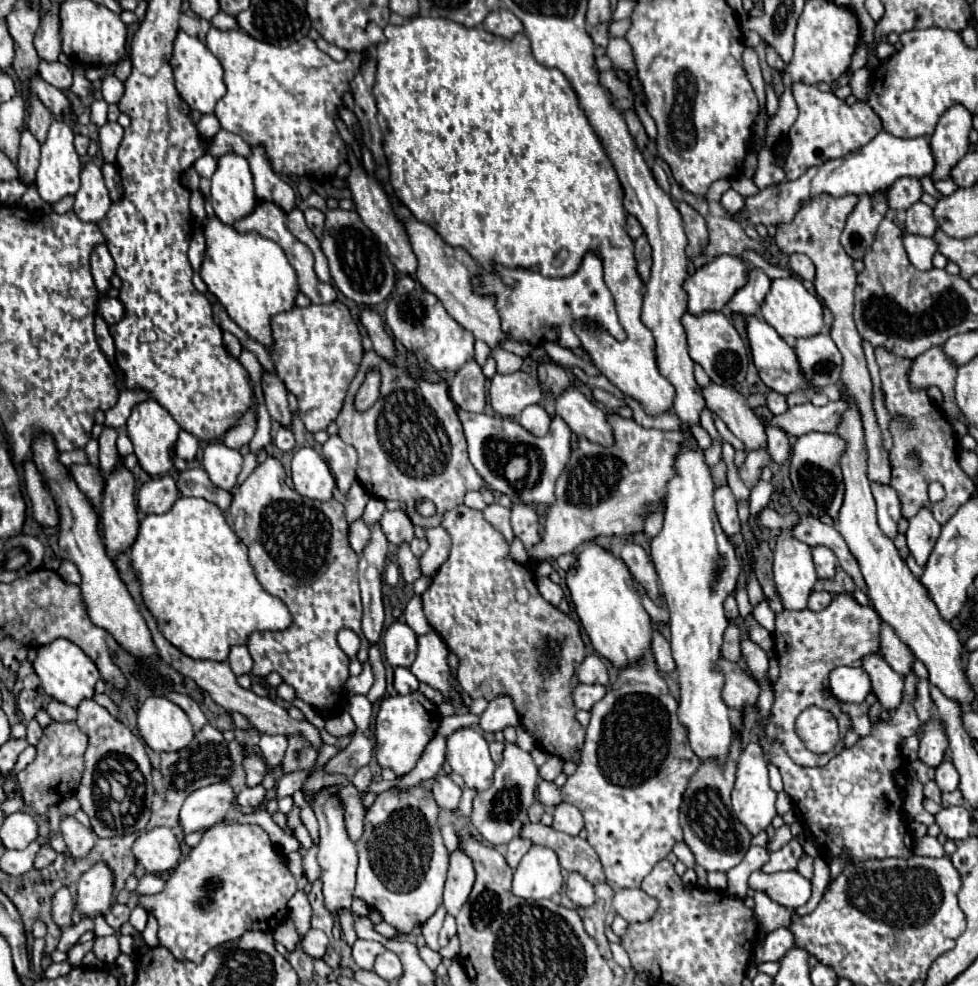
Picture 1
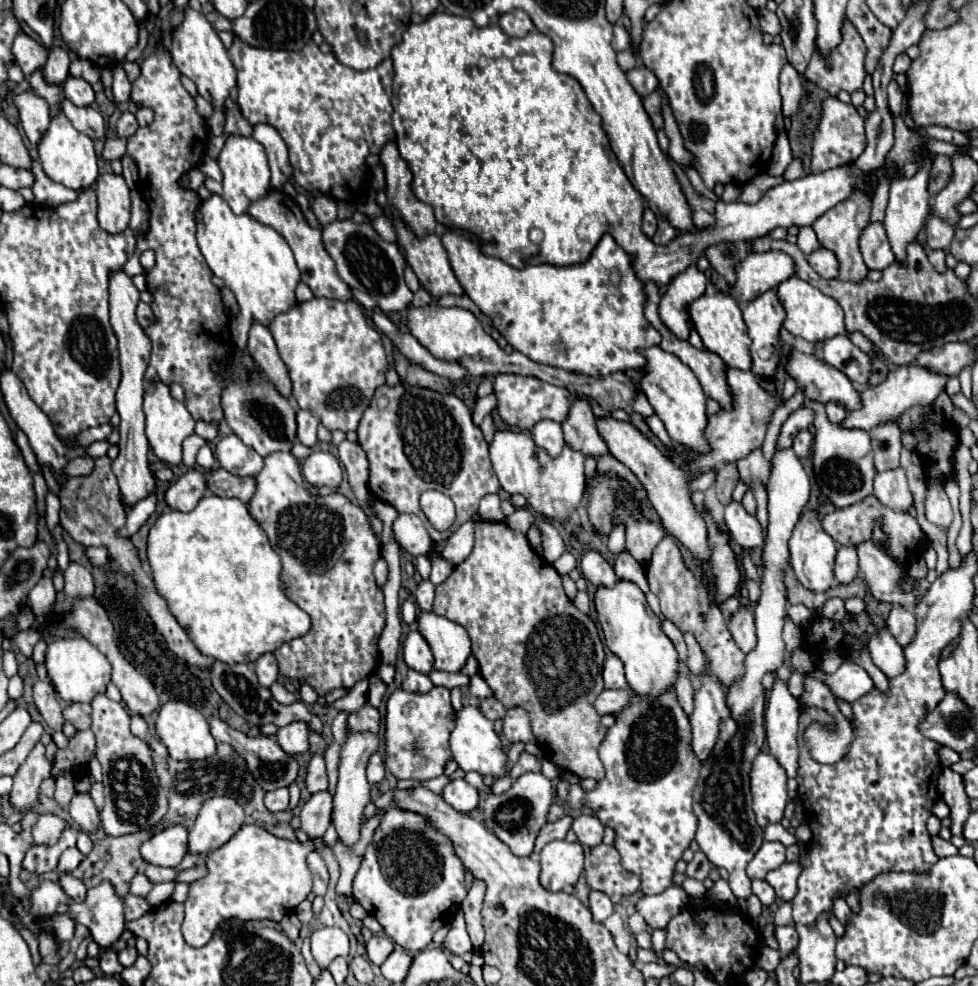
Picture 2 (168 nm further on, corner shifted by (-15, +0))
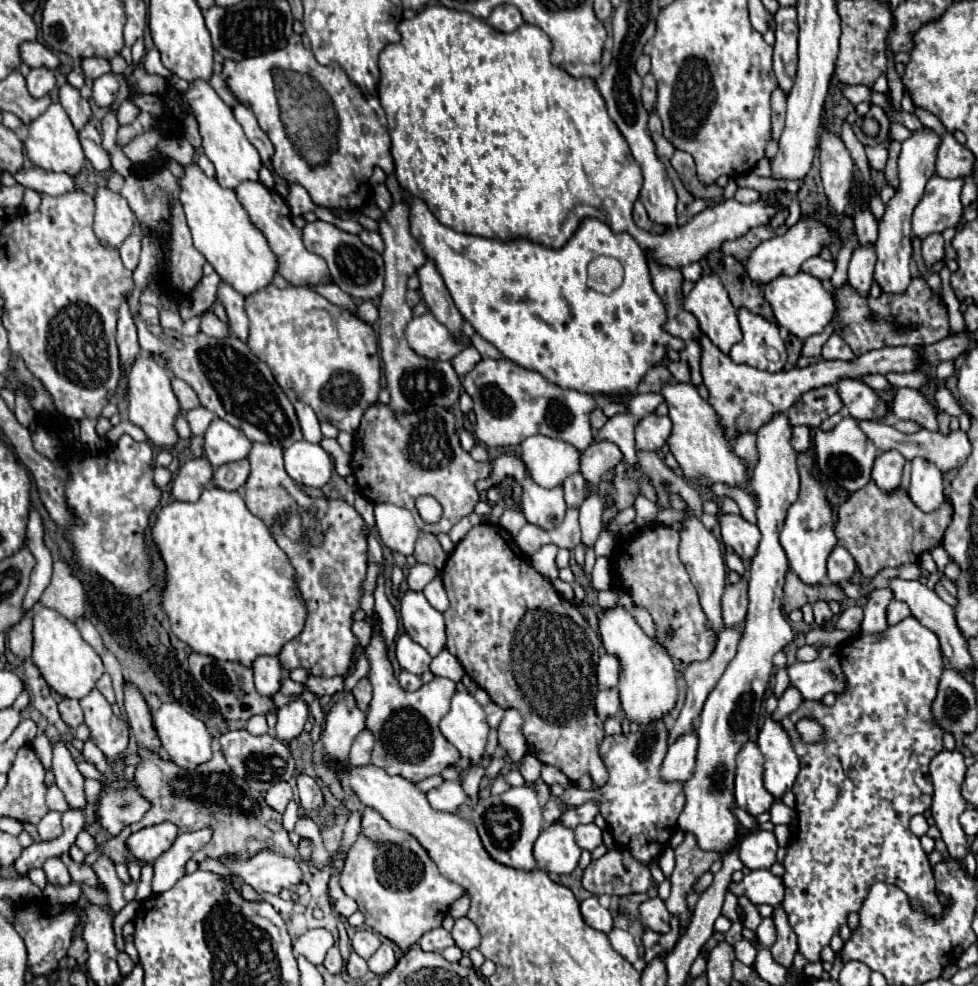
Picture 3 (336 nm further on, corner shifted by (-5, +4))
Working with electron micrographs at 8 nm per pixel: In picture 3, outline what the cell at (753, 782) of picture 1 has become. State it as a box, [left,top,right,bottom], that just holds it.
[734,741,774,815]

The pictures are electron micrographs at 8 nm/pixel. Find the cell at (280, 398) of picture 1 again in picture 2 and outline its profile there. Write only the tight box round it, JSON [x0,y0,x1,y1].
[248,323,292,397]

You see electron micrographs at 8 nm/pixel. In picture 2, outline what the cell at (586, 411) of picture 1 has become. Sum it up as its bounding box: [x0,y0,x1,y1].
[596,415,710,561]

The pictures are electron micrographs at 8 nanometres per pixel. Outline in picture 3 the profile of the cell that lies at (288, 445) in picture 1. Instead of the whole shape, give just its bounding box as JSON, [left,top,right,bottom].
[294,401,322,443]

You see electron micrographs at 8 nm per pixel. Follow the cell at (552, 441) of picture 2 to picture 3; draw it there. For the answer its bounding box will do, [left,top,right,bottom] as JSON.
[520,435,580,489]

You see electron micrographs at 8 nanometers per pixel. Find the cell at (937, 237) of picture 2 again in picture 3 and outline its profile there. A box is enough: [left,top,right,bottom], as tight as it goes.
[922,233,944,267]

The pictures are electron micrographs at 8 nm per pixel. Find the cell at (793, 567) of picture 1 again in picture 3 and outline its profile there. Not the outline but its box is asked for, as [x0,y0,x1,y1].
[780,453,836,585]

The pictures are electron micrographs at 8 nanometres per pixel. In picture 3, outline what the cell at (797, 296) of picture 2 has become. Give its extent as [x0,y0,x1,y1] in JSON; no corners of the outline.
[764,271,834,339]

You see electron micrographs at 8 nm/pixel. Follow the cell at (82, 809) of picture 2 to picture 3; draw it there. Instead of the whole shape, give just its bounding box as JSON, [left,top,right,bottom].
[52,739,86,809]

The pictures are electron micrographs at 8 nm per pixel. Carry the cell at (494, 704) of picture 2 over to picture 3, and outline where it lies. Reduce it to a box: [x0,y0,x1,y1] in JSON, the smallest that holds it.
[484,703,504,729]

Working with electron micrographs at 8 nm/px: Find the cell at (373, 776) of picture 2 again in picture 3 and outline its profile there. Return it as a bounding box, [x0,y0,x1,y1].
[348,729,374,765]

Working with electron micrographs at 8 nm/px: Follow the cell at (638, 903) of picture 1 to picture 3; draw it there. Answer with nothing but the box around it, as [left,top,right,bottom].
[640,897,672,933]

